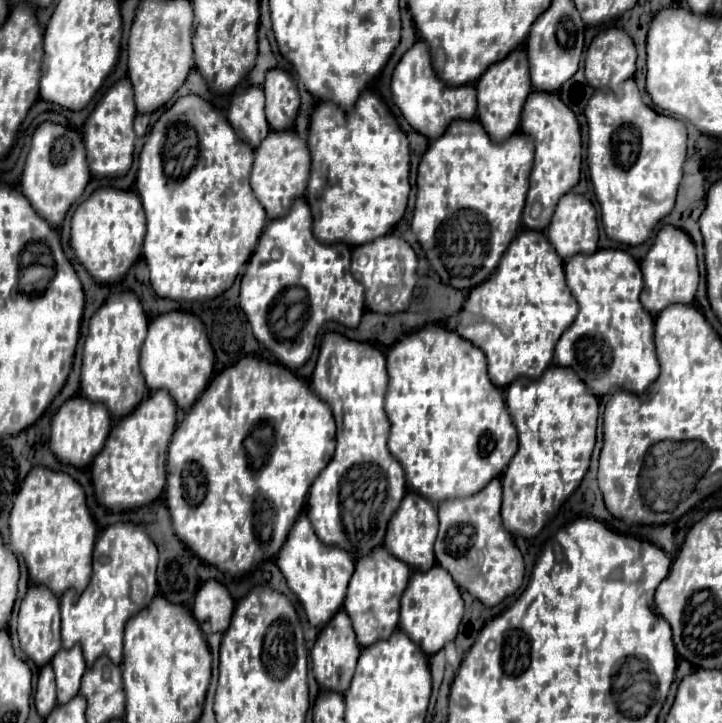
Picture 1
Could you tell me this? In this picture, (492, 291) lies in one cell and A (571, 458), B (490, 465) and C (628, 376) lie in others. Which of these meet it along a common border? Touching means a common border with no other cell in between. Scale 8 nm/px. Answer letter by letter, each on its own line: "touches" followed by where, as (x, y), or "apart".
A: touches (529, 377)
B: touches (483, 354)
C: touches (576, 314)

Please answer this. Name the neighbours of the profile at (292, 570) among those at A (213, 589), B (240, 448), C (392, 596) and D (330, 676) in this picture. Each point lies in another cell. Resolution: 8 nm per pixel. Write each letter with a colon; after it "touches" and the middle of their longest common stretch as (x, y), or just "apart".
A: apart
B: touches (288, 534)
C: touches (347, 586)
D: touches (330, 620)

